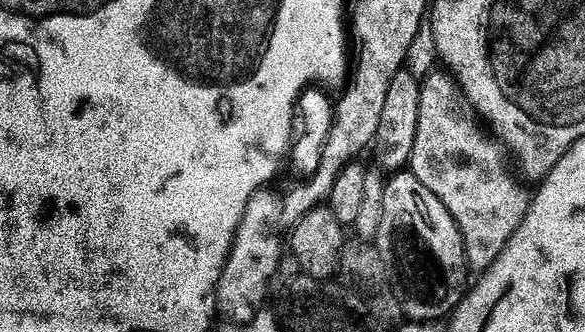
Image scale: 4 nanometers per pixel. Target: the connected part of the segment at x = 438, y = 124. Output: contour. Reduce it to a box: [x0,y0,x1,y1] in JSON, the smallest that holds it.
[409,72,532,271]

